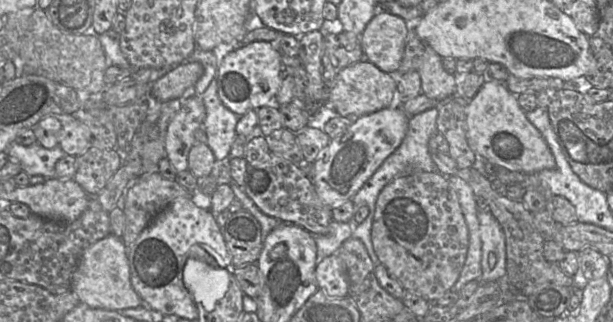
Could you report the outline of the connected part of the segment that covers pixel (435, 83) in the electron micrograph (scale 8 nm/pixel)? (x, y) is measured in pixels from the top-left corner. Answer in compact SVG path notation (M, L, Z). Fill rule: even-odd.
M425 44L423 61L418 69L422 94L437 103L456 95L454 75L443 68L442 57Z

